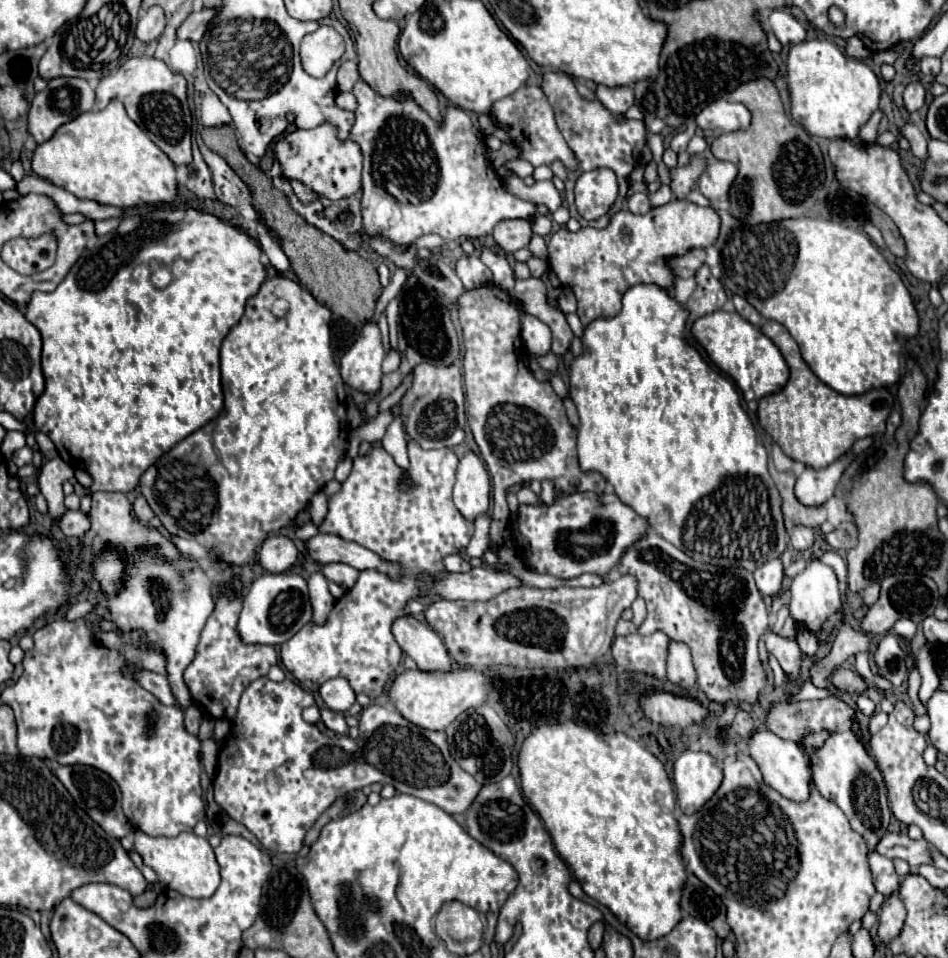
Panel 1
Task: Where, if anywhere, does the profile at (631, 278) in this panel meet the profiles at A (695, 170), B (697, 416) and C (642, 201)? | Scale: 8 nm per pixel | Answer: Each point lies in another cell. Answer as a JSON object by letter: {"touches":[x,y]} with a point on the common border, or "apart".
{"A":{"touches":[680,199]},"B":{"touches":[622,297]},"C":{"touches":[637,214]}}

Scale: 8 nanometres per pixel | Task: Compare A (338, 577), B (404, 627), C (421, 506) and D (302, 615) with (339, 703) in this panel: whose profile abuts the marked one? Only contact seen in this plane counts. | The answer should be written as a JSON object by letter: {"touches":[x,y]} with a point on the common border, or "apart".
{"A":"apart","B":"apart","C":{"touches":[333,678]},"D":"apart"}

